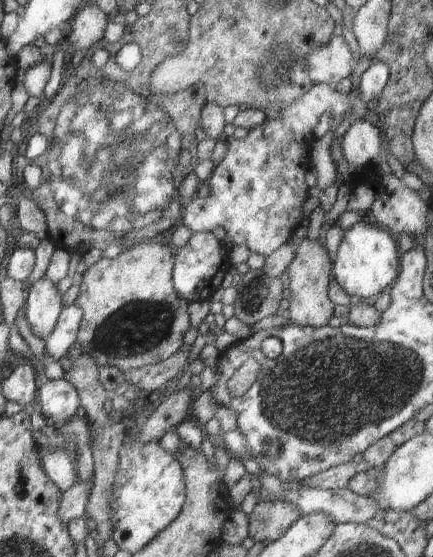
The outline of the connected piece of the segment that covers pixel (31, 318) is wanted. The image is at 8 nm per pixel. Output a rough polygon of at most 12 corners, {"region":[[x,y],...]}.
{"region":[[57,284],[29,286],[24,310],[33,333],[48,338],[63,310]]}

